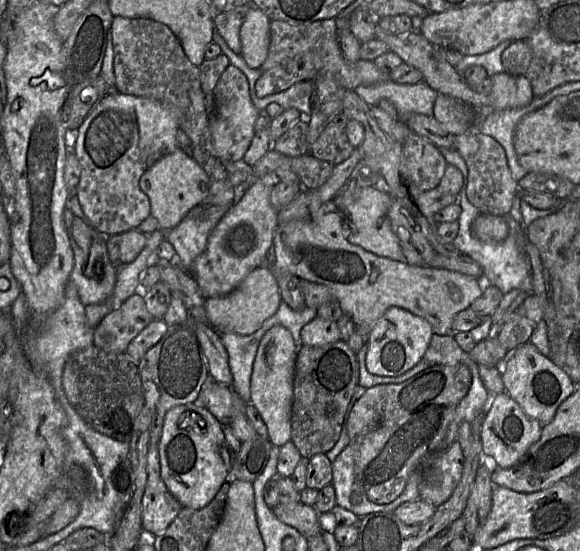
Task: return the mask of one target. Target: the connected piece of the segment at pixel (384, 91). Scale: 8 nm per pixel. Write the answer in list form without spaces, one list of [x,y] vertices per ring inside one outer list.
[[[391,80],[373,85],[359,85],[354,91],[370,106],[382,99],[389,100],[397,109],[400,119],[409,113],[434,115],[434,103],[439,92],[425,81],[415,84],[398,84]]]

